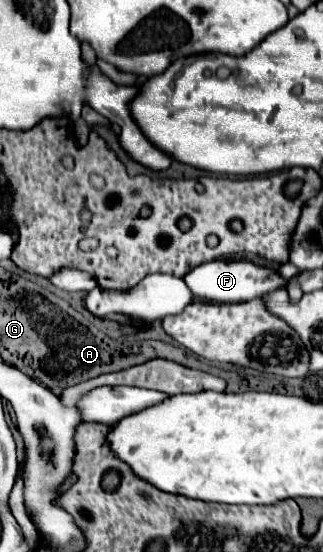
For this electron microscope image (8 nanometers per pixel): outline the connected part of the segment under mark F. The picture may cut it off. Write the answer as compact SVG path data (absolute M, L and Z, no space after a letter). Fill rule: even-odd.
M214 259L208 263L202 263L194 267L190 273L184 275L184 283L192 291L196 299L202 301L216 301L216 303L242 303L256 297L264 297L266 293L286 289L290 279L284 279L278 271L272 271L268 267L260 267L252 261L224 261Z

